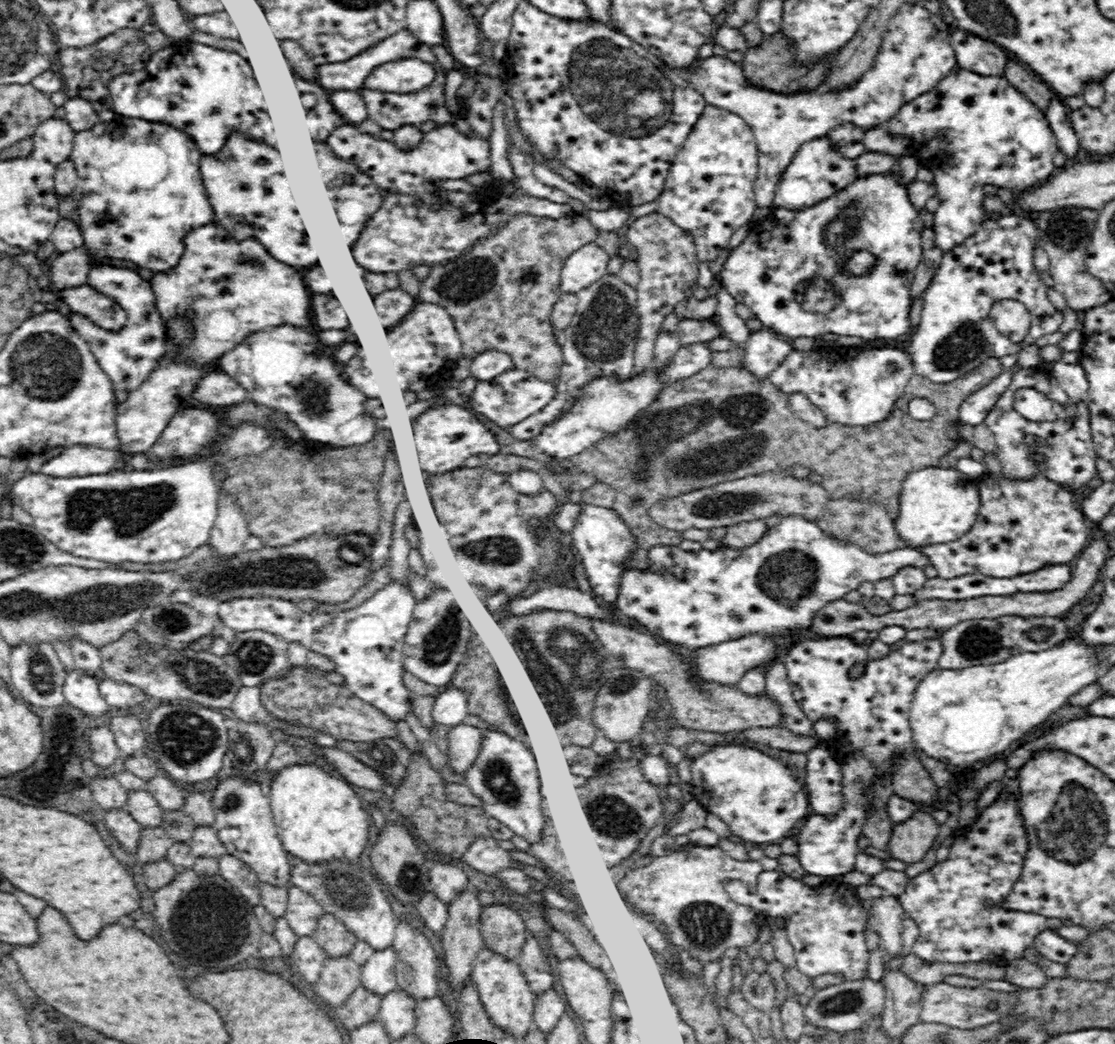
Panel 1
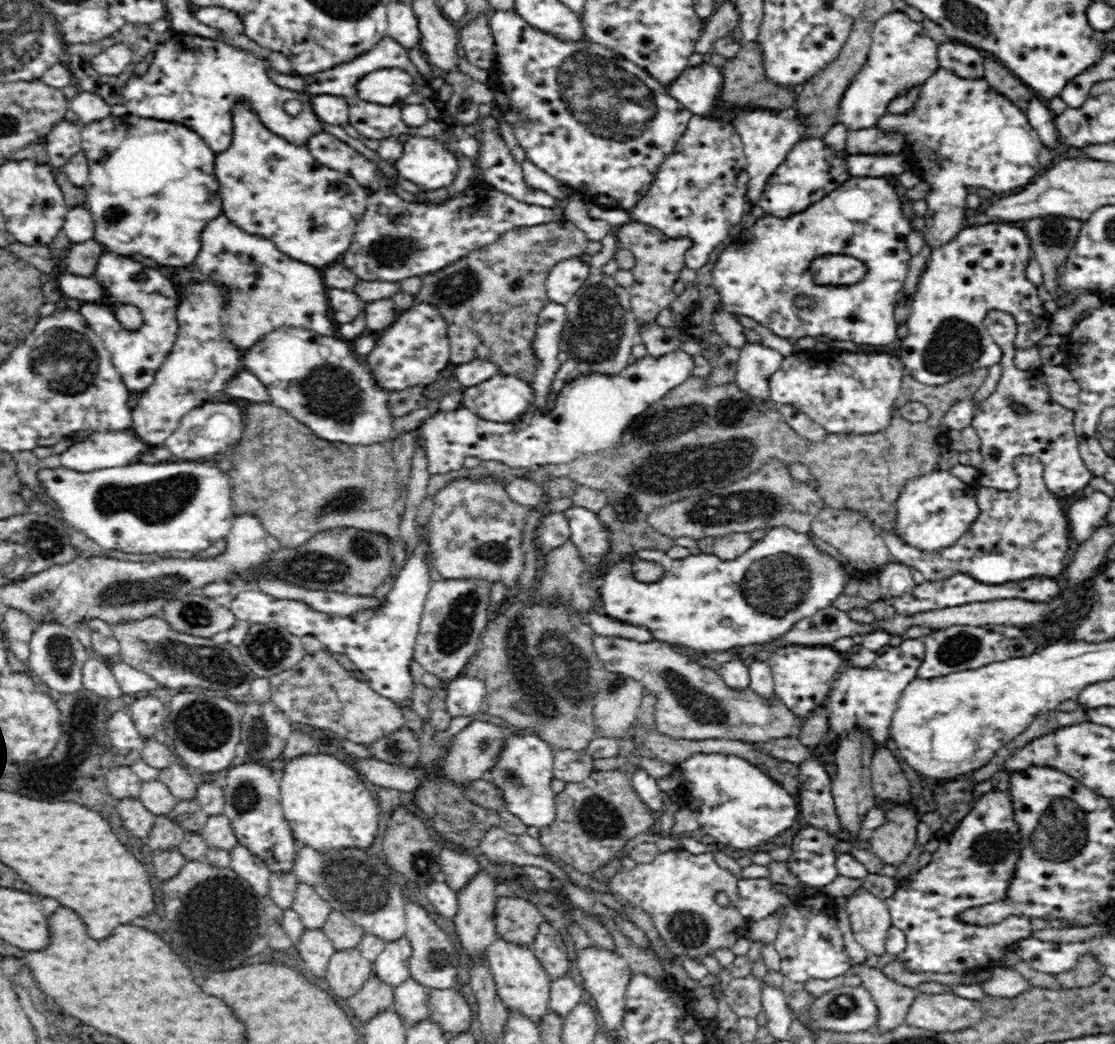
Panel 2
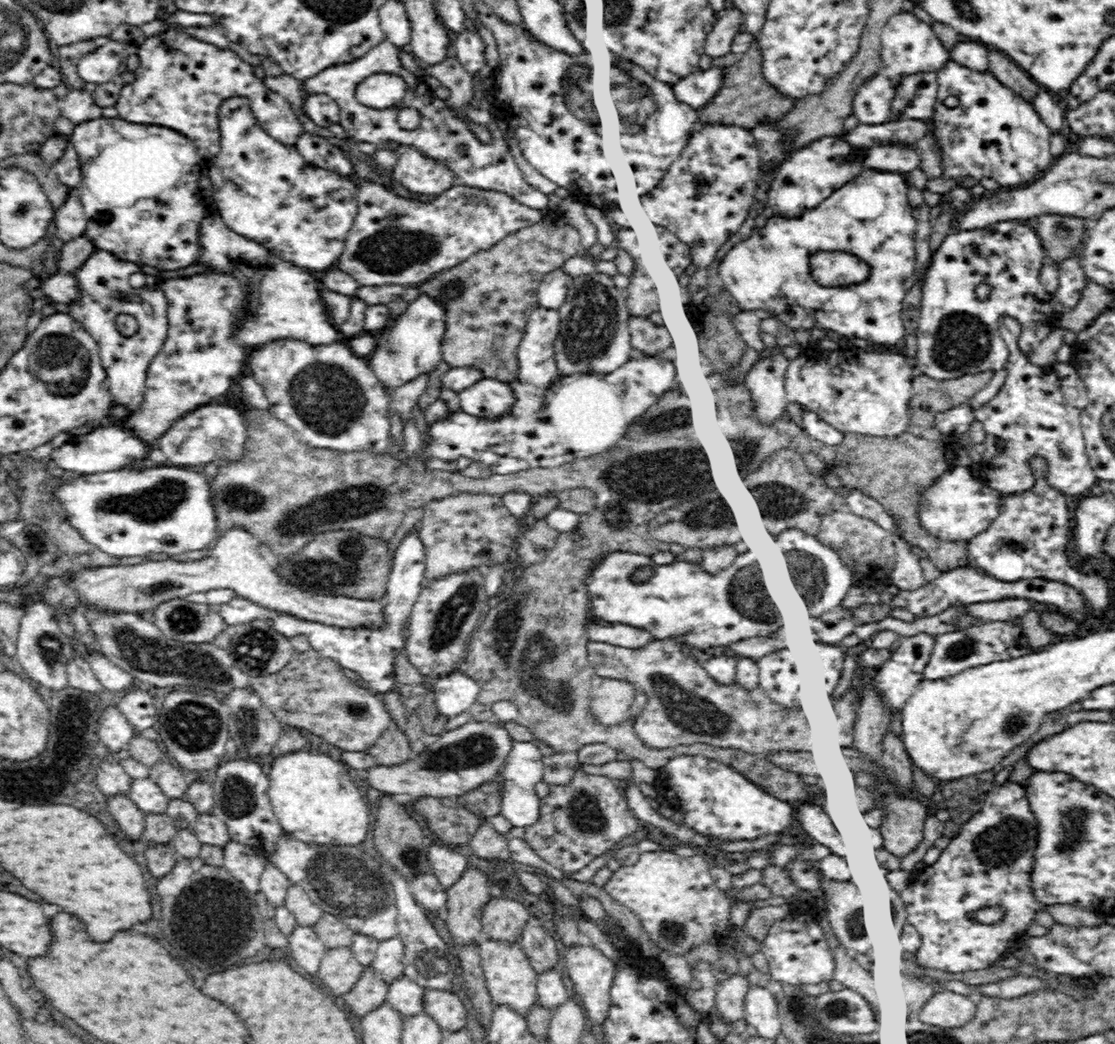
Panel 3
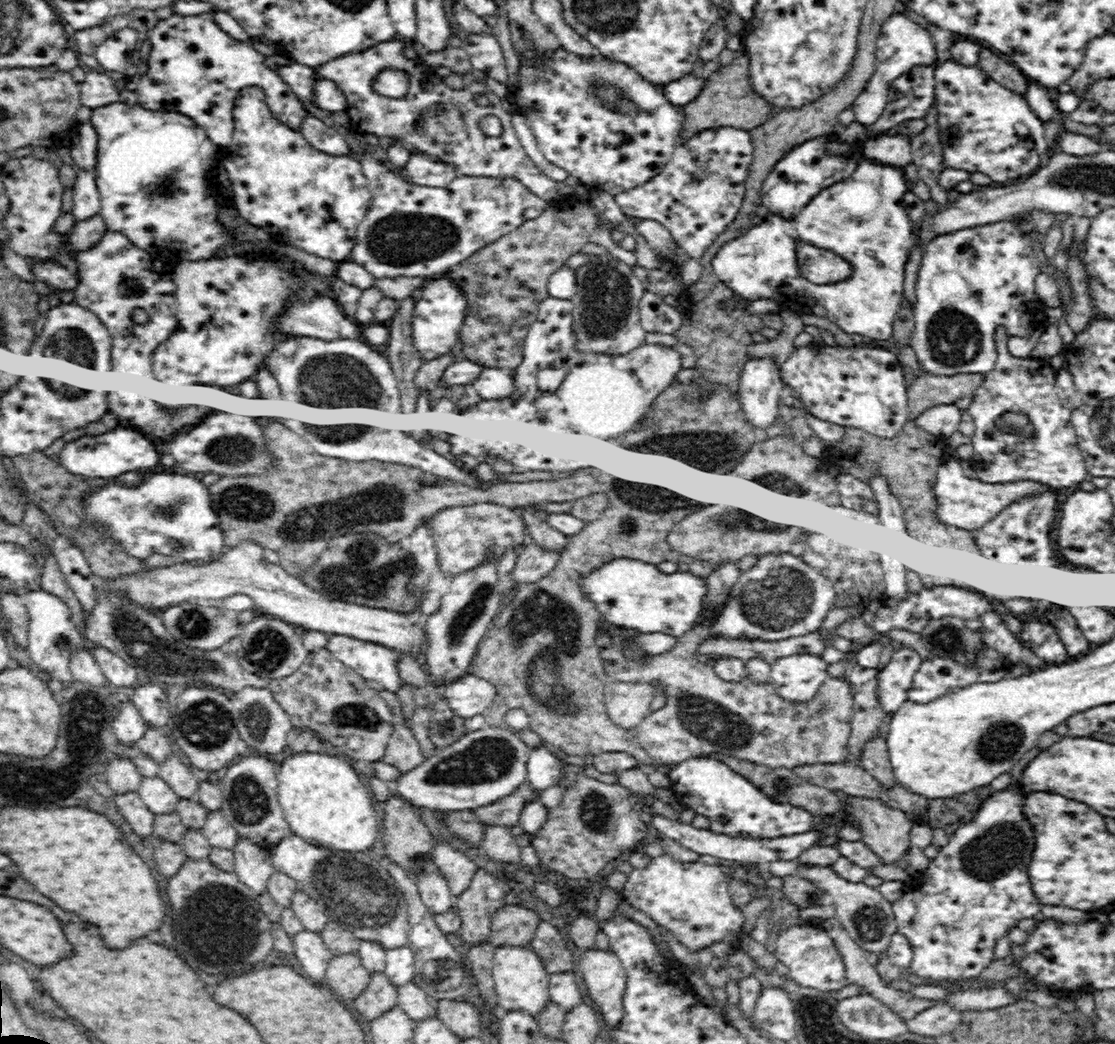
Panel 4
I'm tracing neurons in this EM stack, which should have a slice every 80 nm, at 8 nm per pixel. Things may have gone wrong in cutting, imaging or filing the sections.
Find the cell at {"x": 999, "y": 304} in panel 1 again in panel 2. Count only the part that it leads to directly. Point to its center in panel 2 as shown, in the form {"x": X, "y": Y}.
{"x": 1043, "y": 429}

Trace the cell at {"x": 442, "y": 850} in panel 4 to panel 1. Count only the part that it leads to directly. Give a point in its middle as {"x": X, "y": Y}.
{"x": 447, "y": 883}

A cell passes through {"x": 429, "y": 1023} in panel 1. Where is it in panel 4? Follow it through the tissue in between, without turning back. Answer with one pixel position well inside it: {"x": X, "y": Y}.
{"x": 457, "y": 1014}

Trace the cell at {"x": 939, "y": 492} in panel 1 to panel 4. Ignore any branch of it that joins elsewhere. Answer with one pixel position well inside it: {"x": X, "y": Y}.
{"x": 965, "y": 503}

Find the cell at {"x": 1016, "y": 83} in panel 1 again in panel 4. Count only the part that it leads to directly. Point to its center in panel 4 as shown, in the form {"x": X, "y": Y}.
{"x": 1008, "y": 76}

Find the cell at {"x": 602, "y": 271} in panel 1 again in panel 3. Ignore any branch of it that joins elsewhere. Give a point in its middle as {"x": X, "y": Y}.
{"x": 553, "y": 290}

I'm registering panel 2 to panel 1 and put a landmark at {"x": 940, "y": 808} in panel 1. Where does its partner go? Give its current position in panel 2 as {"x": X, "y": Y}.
{"x": 923, "y": 815}

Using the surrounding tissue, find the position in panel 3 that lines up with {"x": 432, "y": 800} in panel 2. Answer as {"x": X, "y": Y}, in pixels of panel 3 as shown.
{"x": 421, "y": 803}

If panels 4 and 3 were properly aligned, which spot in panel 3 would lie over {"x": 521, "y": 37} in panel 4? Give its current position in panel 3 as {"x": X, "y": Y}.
{"x": 514, "y": 46}

